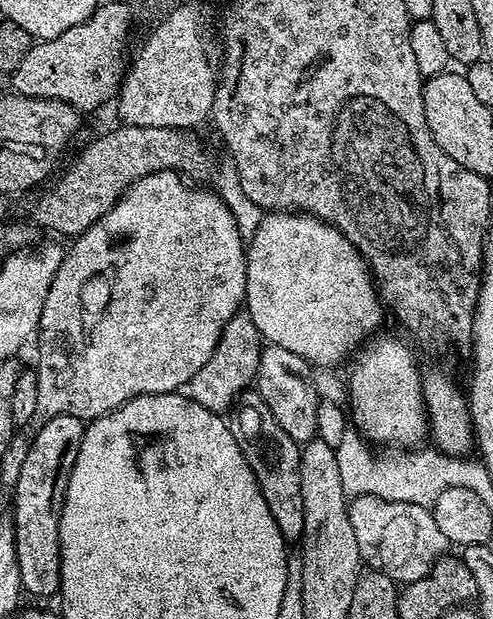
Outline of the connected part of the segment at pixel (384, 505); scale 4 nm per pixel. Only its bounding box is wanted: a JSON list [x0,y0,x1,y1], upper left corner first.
[347,496,449,586]

